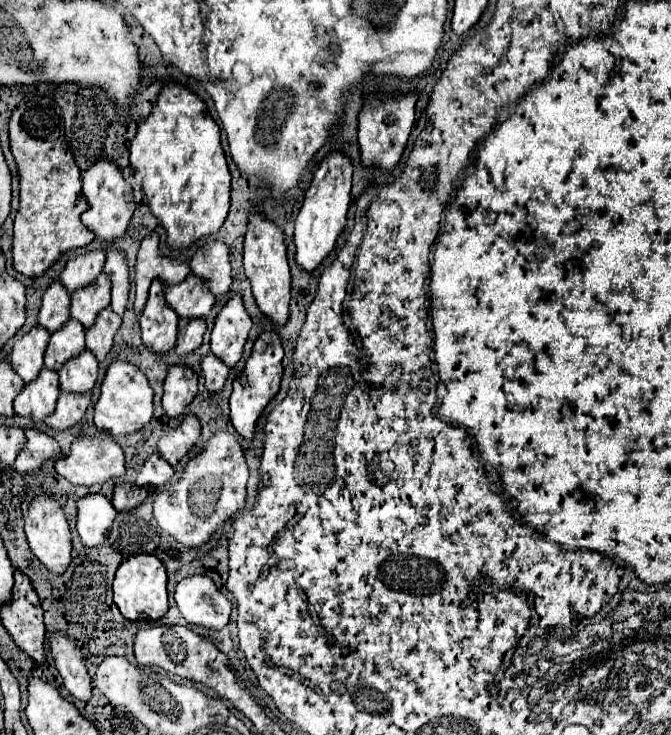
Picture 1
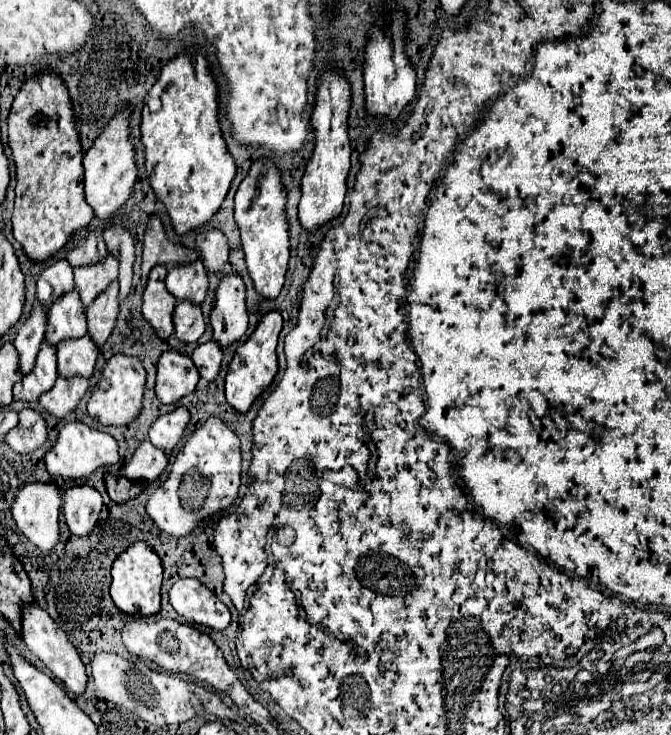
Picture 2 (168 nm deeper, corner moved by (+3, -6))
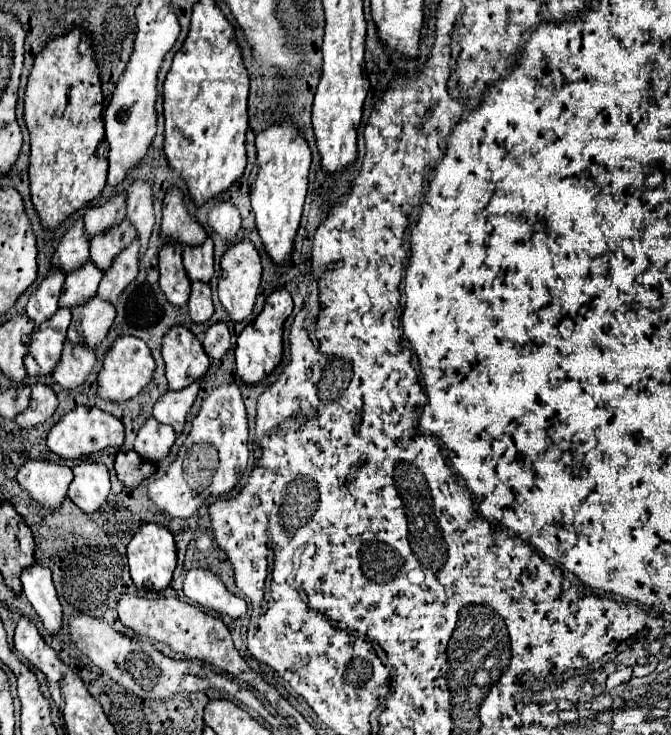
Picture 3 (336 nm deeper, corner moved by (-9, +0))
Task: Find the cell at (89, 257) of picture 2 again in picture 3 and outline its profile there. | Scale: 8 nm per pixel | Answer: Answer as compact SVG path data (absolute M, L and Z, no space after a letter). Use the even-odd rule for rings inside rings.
M114 196L104 206L88 208L84 216L84 234L92 240L98 234L104 234L112 226L118 226L126 218L126 196Z

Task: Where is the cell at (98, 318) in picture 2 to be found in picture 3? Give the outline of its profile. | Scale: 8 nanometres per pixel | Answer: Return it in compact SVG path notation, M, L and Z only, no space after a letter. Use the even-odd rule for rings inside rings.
M134 240L128 246L128 250L124 250L124 254L116 256L116 262L112 262L108 272L104 272L104 278L98 288L100 300L108 300L114 306L118 304L120 294L138 274L138 248L140 248L140 242Z

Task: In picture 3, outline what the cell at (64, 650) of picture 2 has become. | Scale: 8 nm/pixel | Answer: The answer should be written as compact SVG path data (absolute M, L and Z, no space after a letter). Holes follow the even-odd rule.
M30 566L22 572L22 592L34 606L48 634L58 634L62 628L62 606L52 584L52 574L44 566Z

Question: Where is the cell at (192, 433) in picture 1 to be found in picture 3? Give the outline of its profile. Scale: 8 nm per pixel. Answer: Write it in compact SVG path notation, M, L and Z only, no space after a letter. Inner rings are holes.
M194 382L180 392L170 390L168 394L164 394L164 398L160 398L154 406L154 412L152 412L154 418L160 424L170 424L176 430L176 436L180 436L184 432L186 416L188 416L188 410L192 408L192 404L196 400L198 388L200 388L200 384Z

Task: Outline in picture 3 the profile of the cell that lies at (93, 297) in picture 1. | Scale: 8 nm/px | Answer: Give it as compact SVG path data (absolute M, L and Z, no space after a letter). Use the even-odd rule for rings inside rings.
M124 220L116 230L108 230L108 234L96 236L90 242L90 262L106 272L112 266L112 260L136 238L136 230L128 226L128 220Z

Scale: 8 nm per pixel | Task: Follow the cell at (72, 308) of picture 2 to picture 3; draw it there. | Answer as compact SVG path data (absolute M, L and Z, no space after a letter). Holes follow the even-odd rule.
M90 262L82 266L80 270L74 270L72 274L66 274L66 282L60 294L60 308L78 308L84 306L84 302L92 300L96 296L98 284L102 280L102 272L96 270Z

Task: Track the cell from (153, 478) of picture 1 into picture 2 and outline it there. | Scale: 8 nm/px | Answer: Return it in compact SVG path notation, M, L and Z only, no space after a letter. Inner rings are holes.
M144 440L144 444L136 448L130 462L124 466L124 476L130 480L142 478L154 482L166 468L166 464L168 464L168 456L164 454L164 450L150 444L150 440Z

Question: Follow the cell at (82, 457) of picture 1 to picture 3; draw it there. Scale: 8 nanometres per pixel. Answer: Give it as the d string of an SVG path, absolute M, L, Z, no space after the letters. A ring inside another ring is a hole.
M78 406L52 426L52 430L48 432L46 444L62 460L74 460L74 458L82 458L94 452L102 452L106 448L120 448L124 444L124 426L112 414L106 414L98 408Z

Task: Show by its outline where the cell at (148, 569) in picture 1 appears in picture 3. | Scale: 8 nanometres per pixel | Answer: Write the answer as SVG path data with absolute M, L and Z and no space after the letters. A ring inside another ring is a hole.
M144 524L128 544L128 566L130 566L130 576L138 590L144 590L144 588L154 590L154 592L164 590L170 584L174 568L176 568L174 536L164 526Z

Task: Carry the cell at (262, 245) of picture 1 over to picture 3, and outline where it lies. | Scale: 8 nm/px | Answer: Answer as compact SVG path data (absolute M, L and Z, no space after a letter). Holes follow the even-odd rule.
M274 124L256 136L256 150L258 156L250 174L250 202L256 214L256 228L272 262L286 266L292 260L294 236L306 198L310 148L292 124Z

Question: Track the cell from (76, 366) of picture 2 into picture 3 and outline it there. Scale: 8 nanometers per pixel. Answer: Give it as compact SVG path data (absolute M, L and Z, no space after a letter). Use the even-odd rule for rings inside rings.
M92 298L92 302L72 310L68 340L74 346L86 344L90 348L96 348L100 342L104 342L112 322L114 306L110 302L100 302L100 298Z

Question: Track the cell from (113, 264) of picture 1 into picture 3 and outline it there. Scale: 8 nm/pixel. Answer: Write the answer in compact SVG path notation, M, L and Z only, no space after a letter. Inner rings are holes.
M134 180L134 184L128 188L126 198L126 218L136 228L138 240L140 240L140 258L144 256L148 248L148 238L152 234L154 226L154 212L152 212L152 188L144 180Z

